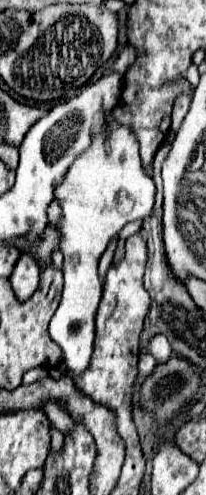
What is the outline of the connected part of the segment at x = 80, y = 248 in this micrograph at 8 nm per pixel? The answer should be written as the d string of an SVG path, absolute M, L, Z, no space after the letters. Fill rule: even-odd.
M106 111L104 121L104 131L94 135L92 145L74 159L64 181L54 189L54 201L58 201L62 209L56 231L60 233L58 247L64 255L64 293L48 331L50 339L62 349L62 361L68 371L88 367L94 351L94 317L102 299L102 279L98 275L100 257L118 235L118 227L150 215L156 195L152 177L142 169L134 131L118 123L110 111Z

